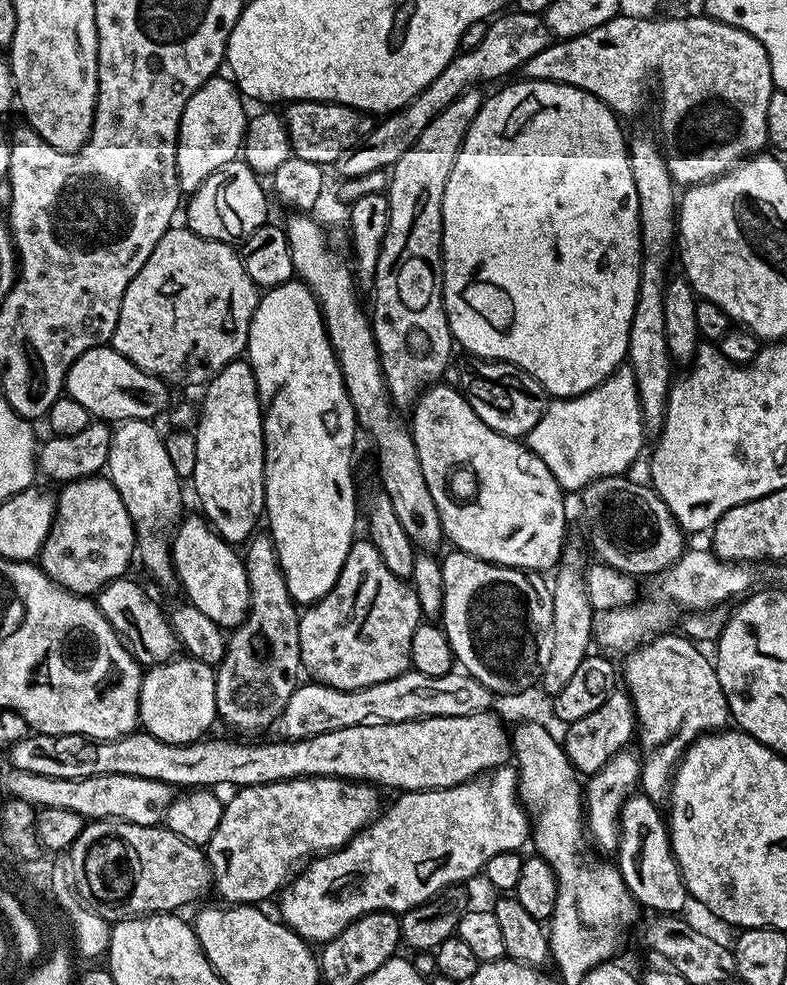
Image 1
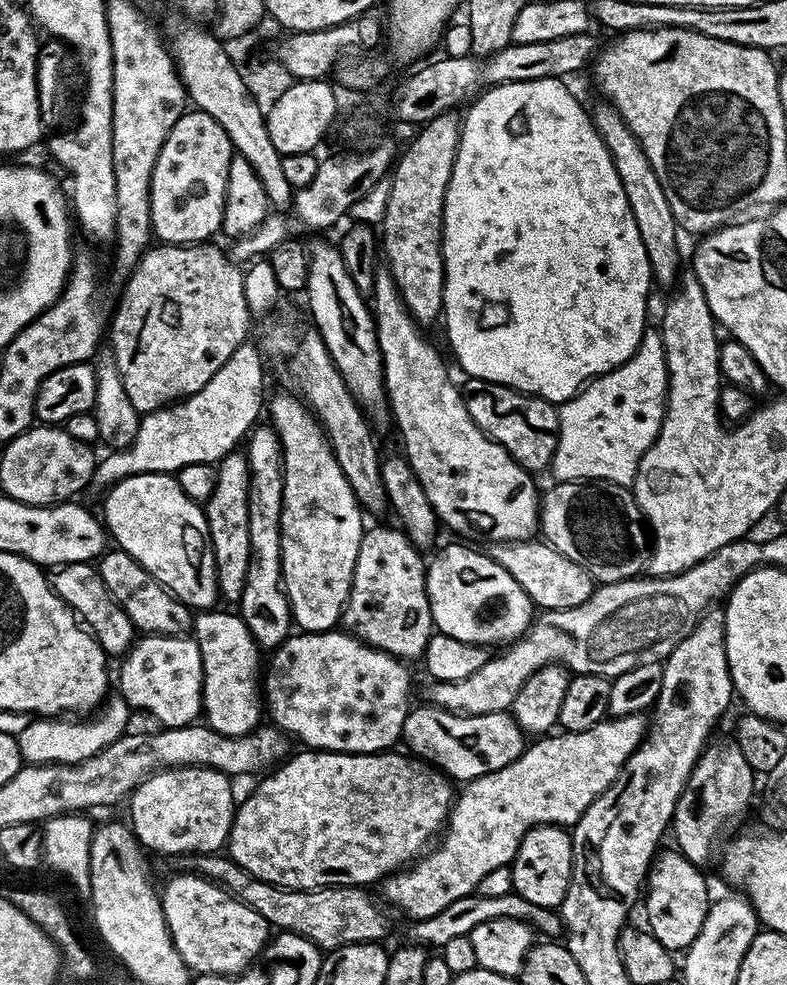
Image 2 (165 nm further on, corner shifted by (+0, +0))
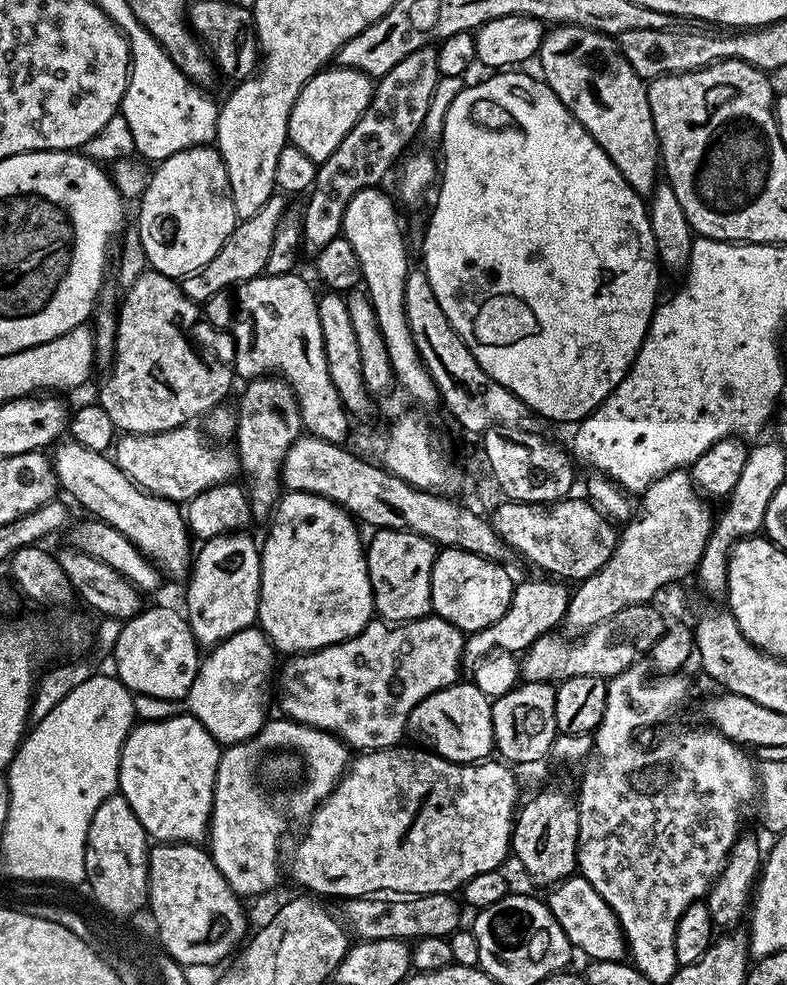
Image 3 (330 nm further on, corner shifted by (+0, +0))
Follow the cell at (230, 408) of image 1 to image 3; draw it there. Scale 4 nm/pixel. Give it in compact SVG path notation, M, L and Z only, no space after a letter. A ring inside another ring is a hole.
M241 530L210 537L199 545L200 553L197 556L195 553L191 561L183 611L197 645L218 645L257 623L260 615L260 549L257 541L252 541L247 534Z

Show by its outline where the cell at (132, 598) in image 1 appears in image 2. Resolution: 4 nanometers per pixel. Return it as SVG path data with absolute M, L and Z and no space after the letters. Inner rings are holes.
M91 563L63 564L51 573L50 583L62 598L62 602L76 613L80 623L91 632L98 646L102 646L105 654L112 658L120 658L132 647L134 629L130 618L122 610L122 606L114 602L114 598L102 582L99 571Z

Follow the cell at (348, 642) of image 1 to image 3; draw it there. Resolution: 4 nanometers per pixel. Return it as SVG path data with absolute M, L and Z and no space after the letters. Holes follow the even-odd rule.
M381 528L373 531L371 535L372 541L367 541L366 544L366 559L375 615L385 622L421 620L422 617L429 615L432 612L432 571L438 545L430 538L422 538L422 534L393 528Z

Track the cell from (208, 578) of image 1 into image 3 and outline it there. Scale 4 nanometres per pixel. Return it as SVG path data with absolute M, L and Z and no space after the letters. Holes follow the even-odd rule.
M70 438L55 445L50 459L52 469L56 472L57 485L63 491L65 488L88 514L97 520L103 520L114 530L124 534L161 573L169 572L170 575L176 576L179 572L189 571L190 533L185 523L185 513L179 503L144 491L135 482L128 480L126 474L122 474L115 459L102 452L86 450L86 446Z

